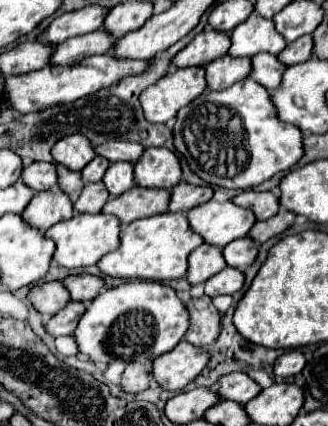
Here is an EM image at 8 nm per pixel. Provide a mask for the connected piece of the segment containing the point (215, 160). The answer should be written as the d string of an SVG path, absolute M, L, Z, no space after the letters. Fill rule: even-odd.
M251 77L231 85L223 91L205 91L195 101L185 105L177 113L173 127L173 145L185 157L189 169L201 177L205 183L227 189L251 189L275 173L289 171L301 159L301 131L295 125L285 125L277 121L277 111L273 109L267 89L261 89Z

